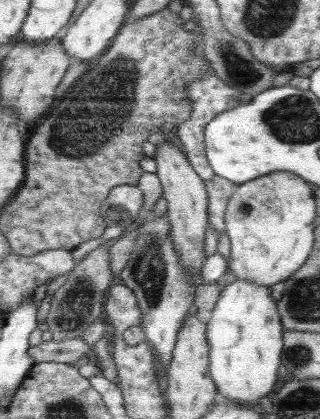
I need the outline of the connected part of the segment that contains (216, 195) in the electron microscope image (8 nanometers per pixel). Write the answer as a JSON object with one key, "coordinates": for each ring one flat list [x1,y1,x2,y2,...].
{"coordinates":[[217,175,209,180,204,180,204,184,208,194,207,226,213,227,217,234,227,234,227,230,225,230,225,209,227,209,229,197,236,189,236,184]]}

